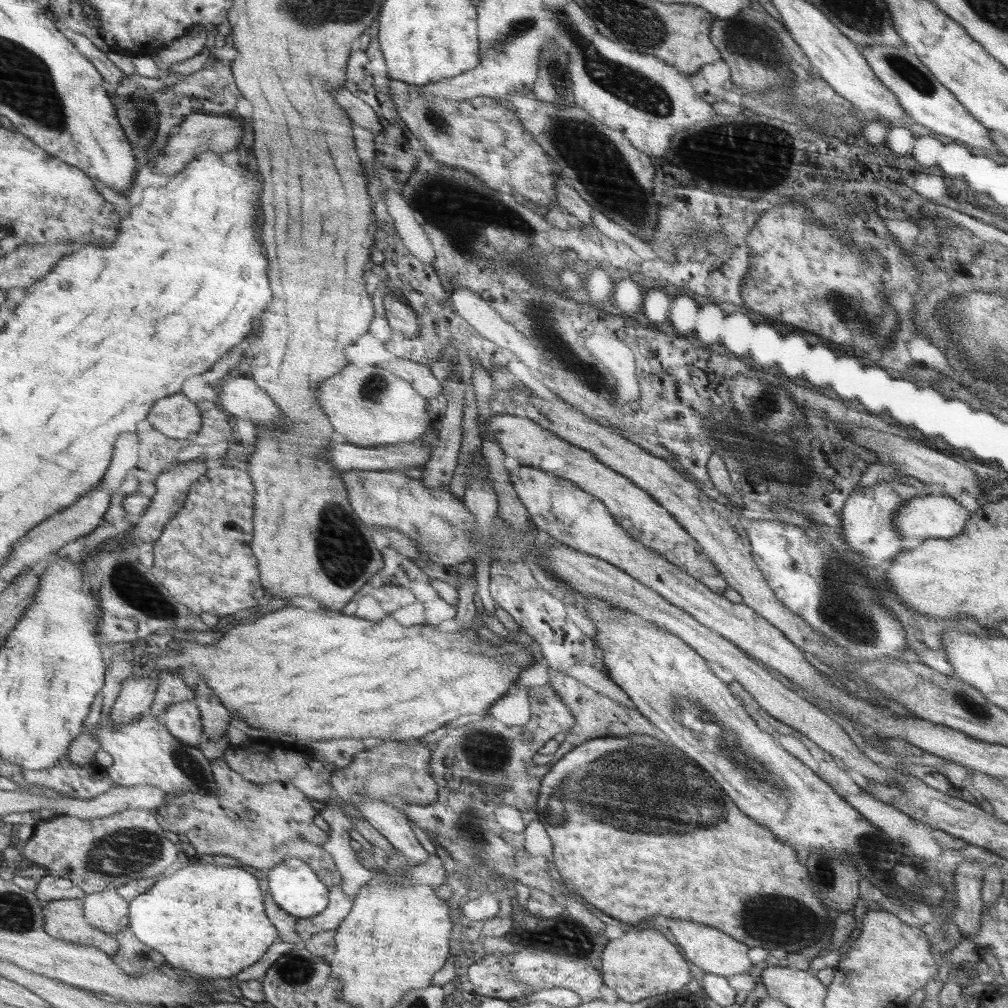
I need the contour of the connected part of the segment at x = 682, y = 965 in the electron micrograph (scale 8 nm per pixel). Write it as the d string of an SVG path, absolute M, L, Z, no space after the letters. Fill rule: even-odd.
M655 928L630 930L618 940L610 940L602 952L604 984L612 988L619 999L635 1003L648 997L679 991L688 986L688 962L662 932Z

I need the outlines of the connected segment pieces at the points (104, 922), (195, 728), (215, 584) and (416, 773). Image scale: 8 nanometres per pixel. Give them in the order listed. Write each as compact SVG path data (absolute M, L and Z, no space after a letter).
M106 890L85 897L87 920L113 936L131 926L131 903L118 892Z
M196 699L172 705L168 712L164 714L164 718L174 735L188 744L200 748L206 734L205 724L203 723L203 709Z
M221 467L217 470L210 470L204 474L196 484L192 487L190 496L186 500L186 506L178 512L178 516L168 524L165 534L154 544L155 562L152 570L158 580L182 603L190 607L196 613L202 615L204 612L210 612L217 616L234 615L236 612L242 612L246 608L252 608L258 604L258 600L262 598L262 583L258 572L258 559L254 555L251 544L254 542L254 518L255 518L255 496L257 490L255 482L252 481L251 474L247 470L238 470L235 467Z
M383 741L380 746L374 746L366 752L354 756L352 764L343 769L337 769L332 774L331 786L336 789L345 803L354 804L352 795L360 793L371 801L382 801L394 805L402 813L406 805L424 806L436 803L438 799L438 784L432 778L432 770L428 761L432 757L432 745L424 742Z

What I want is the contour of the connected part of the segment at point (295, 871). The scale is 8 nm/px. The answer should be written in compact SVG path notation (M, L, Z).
M298 857L286 859L279 867L272 868L267 881L272 899L280 908L297 919L319 915L330 903L330 889L320 881L319 873L316 873L307 861Z

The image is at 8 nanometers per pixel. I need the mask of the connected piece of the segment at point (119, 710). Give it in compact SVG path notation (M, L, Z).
M131 678L123 684L118 702L114 705L112 721L118 723L136 723L146 711L150 711L155 703L159 688L159 680L150 678Z

